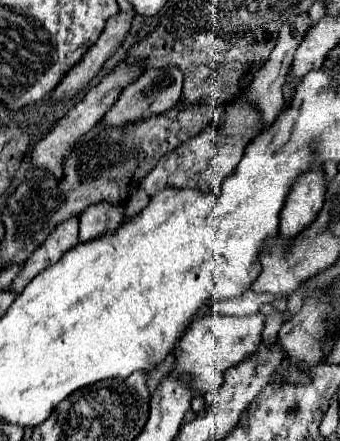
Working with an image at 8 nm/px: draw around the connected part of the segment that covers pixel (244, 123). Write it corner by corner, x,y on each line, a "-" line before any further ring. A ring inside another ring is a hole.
242,100
230,104
226,108
226,118
220,128
208,126
198,136
188,140
186,144
180,144
174,152
168,152
158,160
158,164
148,172
148,176
140,182
140,186
148,192
148,196
156,194
160,188
172,186
172,188
202,188
210,192
212,196
218,196
222,180
234,172
236,164
240,162
244,154
244,146
262,130
262,120
258,112

